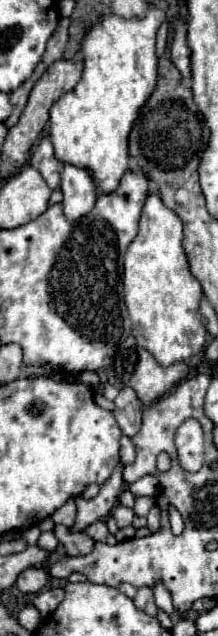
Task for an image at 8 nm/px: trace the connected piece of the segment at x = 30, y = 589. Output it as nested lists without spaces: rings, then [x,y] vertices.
[[[26,568],[18,580],[16,580],[16,586],[22,590],[22,592],[28,592],[28,594],[36,594],[40,588],[44,588],[48,580],[48,572],[44,568]]]

